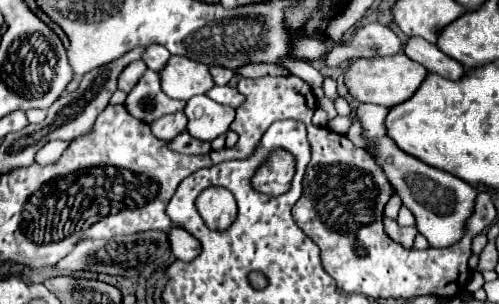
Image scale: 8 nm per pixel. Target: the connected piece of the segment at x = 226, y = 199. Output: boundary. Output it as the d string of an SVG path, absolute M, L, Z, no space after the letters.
M209 187L196 199L196 208L211 230L226 230L237 216L236 199L228 189Z

